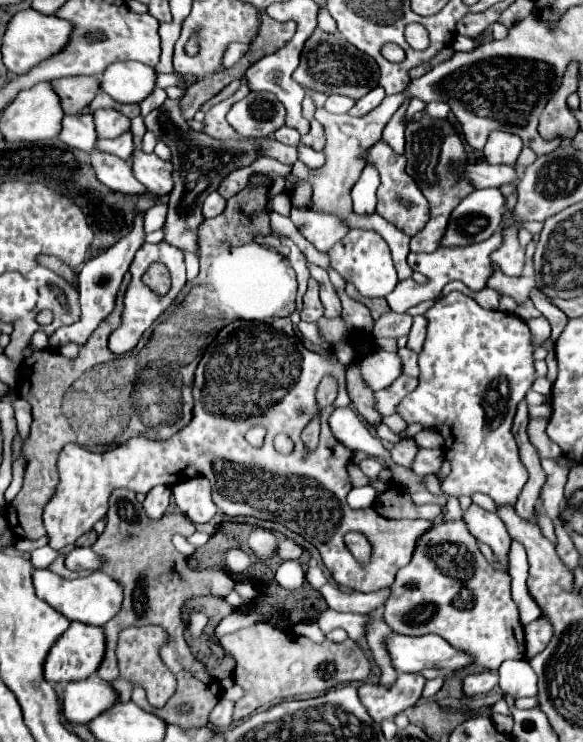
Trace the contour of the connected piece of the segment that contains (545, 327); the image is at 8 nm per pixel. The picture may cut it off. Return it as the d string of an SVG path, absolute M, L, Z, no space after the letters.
M545 317L529 319L527 325L529 325L529 329L533 329L533 335L535 335L537 339L541 339L541 337L549 337L549 323L547 323Z

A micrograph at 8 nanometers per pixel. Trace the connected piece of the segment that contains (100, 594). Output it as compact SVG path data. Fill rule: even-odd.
M37 569L33 573L33 583L39 599L43 599L53 609L63 613L69 621L81 621L87 625L105 625L113 615L119 613L123 601L123 589L119 581L101 571L91 573L83 579L63 579L61 575L49 569Z

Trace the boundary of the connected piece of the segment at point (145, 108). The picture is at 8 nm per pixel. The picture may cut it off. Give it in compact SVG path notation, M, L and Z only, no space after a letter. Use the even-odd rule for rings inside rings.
M155 89L139 107L141 107L141 115L145 117L145 115L149 115L153 109L157 109L157 107L161 107L163 105L163 101L167 99L167 95L165 95L165 91L163 89Z

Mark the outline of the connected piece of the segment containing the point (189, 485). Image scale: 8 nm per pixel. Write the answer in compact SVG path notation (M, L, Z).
M193 477L173 485L173 497L177 507L193 523L207 523L217 513L217 507L211 501L211 483L205 477Z

